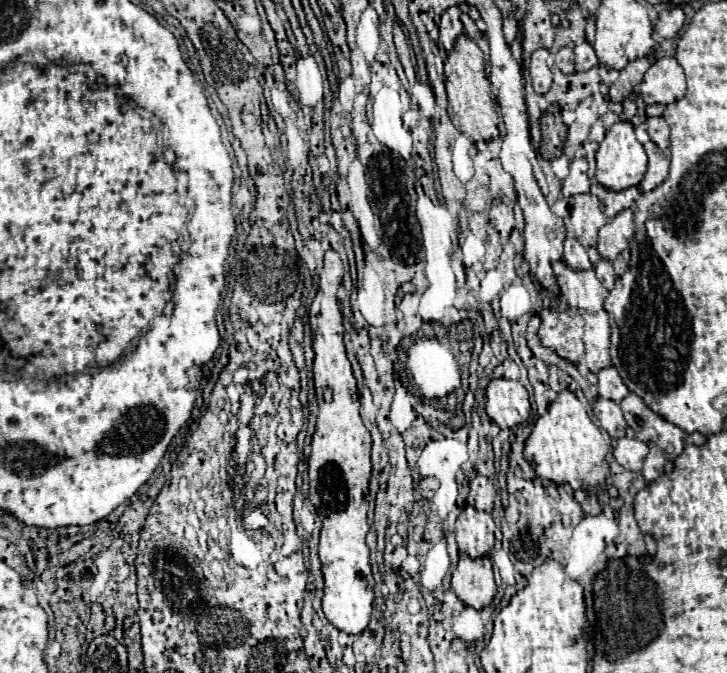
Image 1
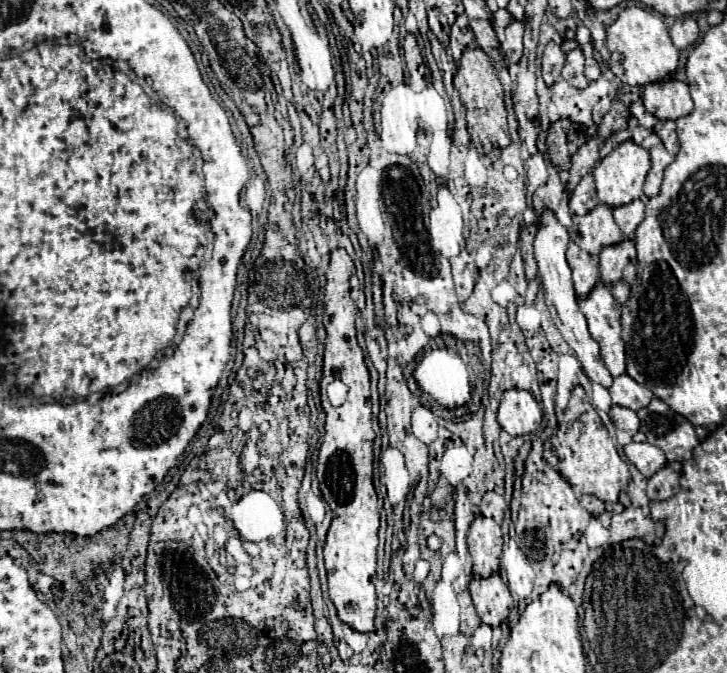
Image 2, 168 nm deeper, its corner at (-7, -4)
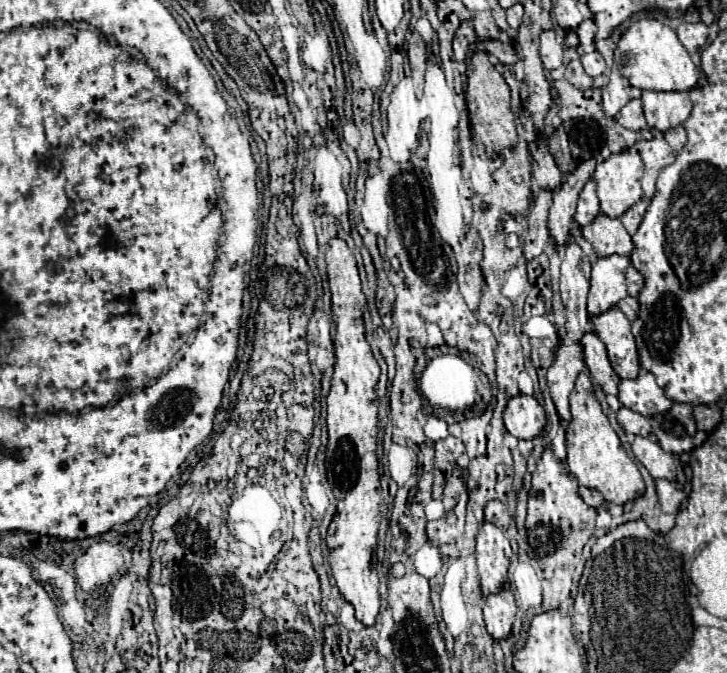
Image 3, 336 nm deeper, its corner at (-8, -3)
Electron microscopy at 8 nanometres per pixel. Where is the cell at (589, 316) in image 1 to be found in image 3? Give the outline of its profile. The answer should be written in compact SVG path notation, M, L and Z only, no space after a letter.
M612 307L606 313L592 319L596 335L604 341L608 349L608 359L614 367L614 371L622 379L636 379L642 373L636 341L632 335L632 323L626 319L626 315Z

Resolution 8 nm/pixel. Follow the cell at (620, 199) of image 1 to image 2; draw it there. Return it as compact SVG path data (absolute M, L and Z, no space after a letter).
M633 200L629 204L613 208L613 218L625 236L633 236L635 228L641 224L645 216L643 210L645 210L645 204L641 200Z

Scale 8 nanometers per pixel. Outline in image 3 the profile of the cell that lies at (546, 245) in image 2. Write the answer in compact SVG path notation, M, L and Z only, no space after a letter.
M586 333L582 337L582 345L586 347L586 365L590 369L590 375L592 379L610 395L618 395L618 383L620 383L620 377L618 373L612 369L610 361L608 361L608 355L606 355L606 347L604 343L592 335L592 333Z

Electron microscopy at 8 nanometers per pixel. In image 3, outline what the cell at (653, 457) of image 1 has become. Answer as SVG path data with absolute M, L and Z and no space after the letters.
M656 479L656 491L658 491L658 501L660 501L662 511L676 515L682 507L682 501L686 499L684 487L678 481Z

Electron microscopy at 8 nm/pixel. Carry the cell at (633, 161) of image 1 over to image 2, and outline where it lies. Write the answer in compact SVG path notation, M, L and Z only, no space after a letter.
M633 140L621 142L593 170L599 200L603 204L609 204L611 208L615 208L615 206L629 204L635 198L641 198L643 196L643 184L645 184L645 178L649 174L649 168L651 168L651 158L649 158L649 152L645 152L645 148L641 148Z

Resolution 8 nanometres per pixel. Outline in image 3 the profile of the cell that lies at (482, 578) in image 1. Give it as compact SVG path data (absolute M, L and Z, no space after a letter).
M504 587L500 593L488 595L484 603L484 621L488 627L488 633L500 641L508 639L514 619L516 619L516 601L508 587Z

